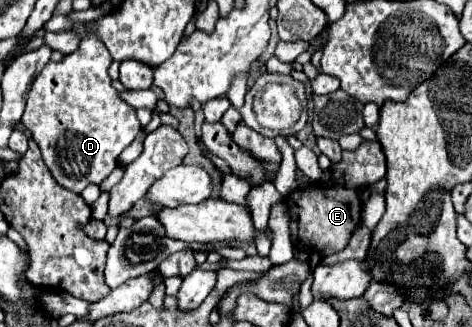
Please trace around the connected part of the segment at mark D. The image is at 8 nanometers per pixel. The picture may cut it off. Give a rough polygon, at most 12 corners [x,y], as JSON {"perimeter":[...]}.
{"perimeter":[[99,39],[33,81],[21,121],[81,193],[141,129]]}

